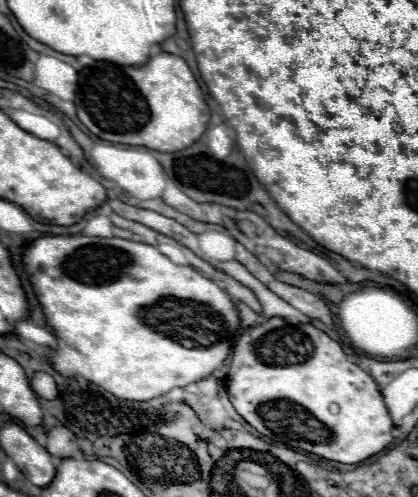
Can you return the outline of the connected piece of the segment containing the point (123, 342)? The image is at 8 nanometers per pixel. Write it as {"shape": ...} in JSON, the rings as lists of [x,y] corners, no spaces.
{"shape":[[[44,235],[44,237],[30,241],[24,247],[22,263],[24,263],[24,271],[30,277],[34,293],[38,297],[38,303],[42,305],[42,313],[46,317],[46,323],[56,337],[56,347],[52,349],[52,355],[50,355],[52,367],[62,377],[82,377],[82,379],[106,389],[108,393],[112,393],[114,397],[124,399],[124,401],[150,401],[154,397],[168,393],[174,387],[184,387],[188,383],[194,383],[194,381],[208,377],[228,357],[228,351],[232,347],[232,339],[234,339],[238,325],[240,325],[236,305],[230,301],[230,297],[214,281],[206,279],[194,267],[182,267],[182,265],[172,263],[156,247],[146,245],[146,243],[134,243],[134,241],[126,241],[126,239],[118,239],[118,237],[102,239],[102,237],[86,237],[86,235]]]}

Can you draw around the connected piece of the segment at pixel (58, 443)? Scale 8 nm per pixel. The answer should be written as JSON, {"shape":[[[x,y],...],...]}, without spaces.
{"shape":[[[54,427],[48,431],[46,449],[56,459],[68,459],[74,457],[74,453],[78,451],[78,441],[68,427]]]}

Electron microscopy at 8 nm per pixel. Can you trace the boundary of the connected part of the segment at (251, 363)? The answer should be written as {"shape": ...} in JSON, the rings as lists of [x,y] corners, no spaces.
{"shape":[[[270,317],[262,325],[246,329],[234,343],[226,389],[234,409],[260,435],[322,459],[348,465],[362,463],[392,441],[394,423],[380,399],[376,381],[356,363],[348,361],[342,347],[314,325],[290,325],[280,317]]]}

